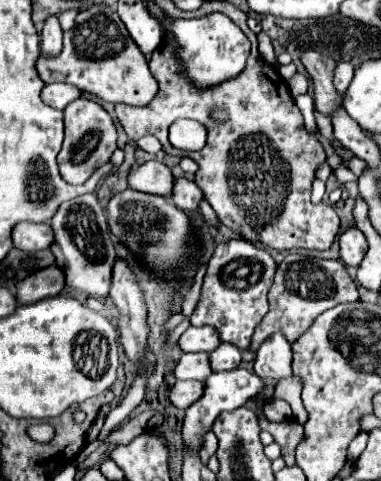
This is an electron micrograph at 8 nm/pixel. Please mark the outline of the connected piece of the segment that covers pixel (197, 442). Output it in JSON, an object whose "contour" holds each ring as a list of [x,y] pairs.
{"contour":[[[234,368],[234,370],[228,370],[228,372],[216,372],[216,374],[212,374],[206,380],[206,392],[204,392],[202,400],[196,402],[196,404],[192,404],[192,408],[186,410],[186,418],[184,418],[184,426],[182,426],[184,444],[188,448],[200,450],[202,442],[204,442],[204,434],[212,428],[212,424],[214,424],[214,420],[216,420],[216,416],[220,412],[236,410],[236,408],[244,406],[246,402],[256,400],[262,394],[264,388],[266,388],[266,382],[256,372],[250,372],[246,368]]]}

